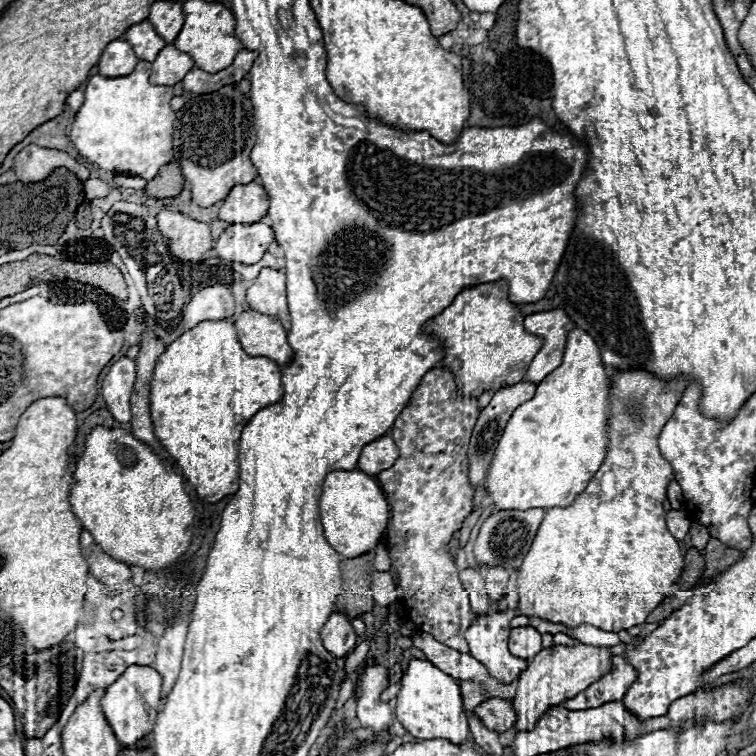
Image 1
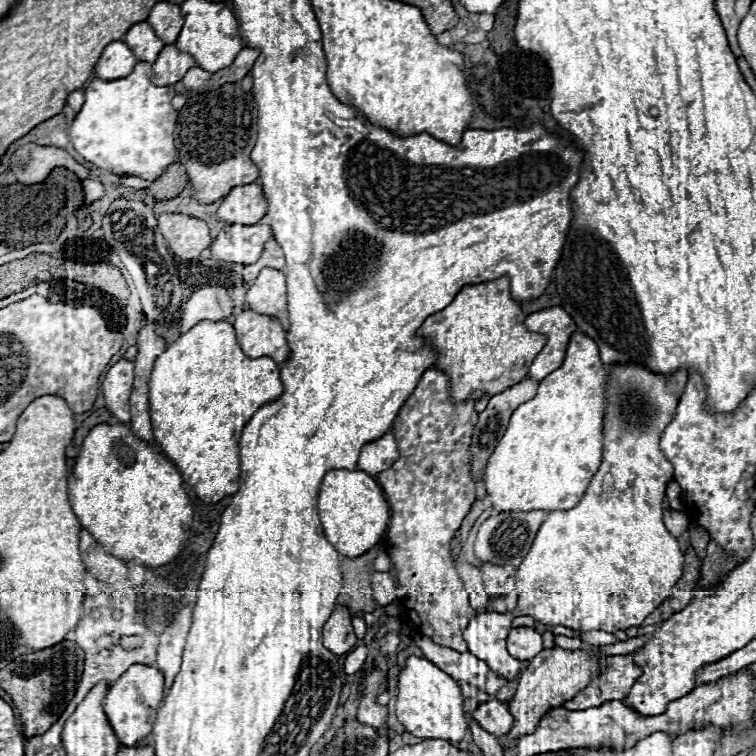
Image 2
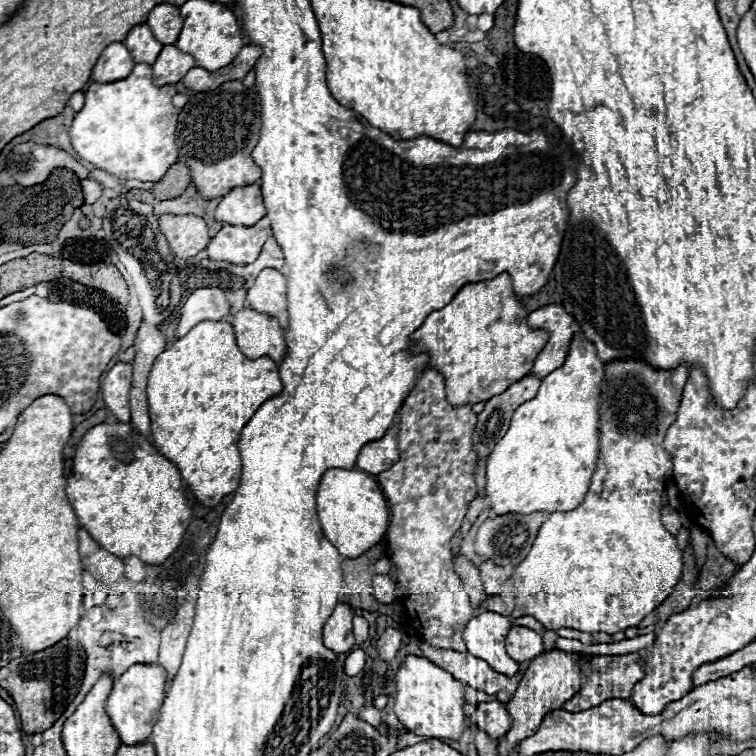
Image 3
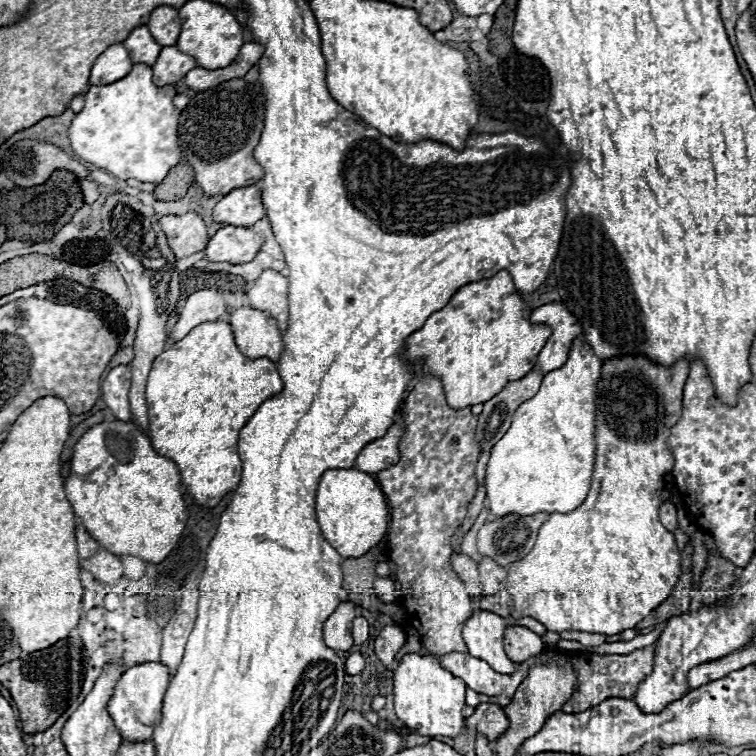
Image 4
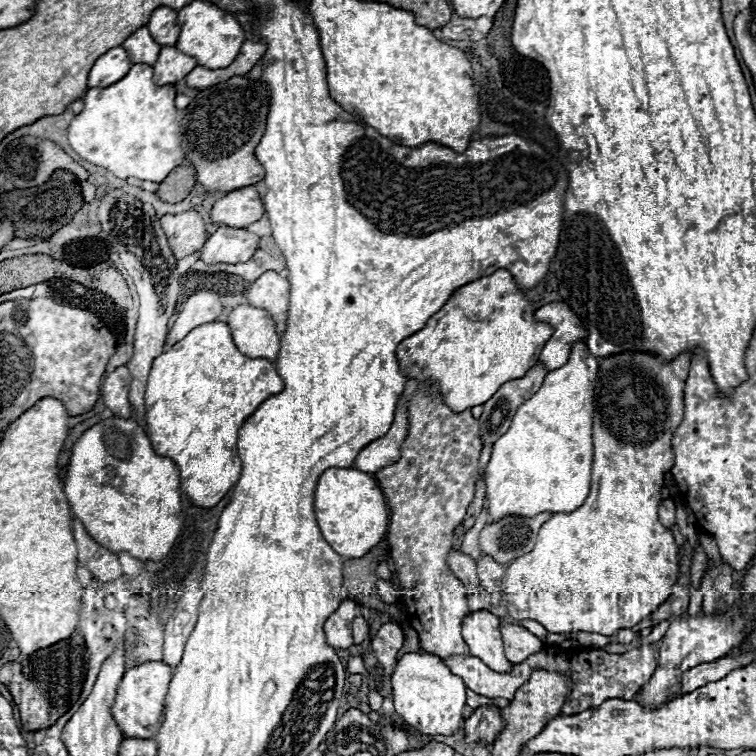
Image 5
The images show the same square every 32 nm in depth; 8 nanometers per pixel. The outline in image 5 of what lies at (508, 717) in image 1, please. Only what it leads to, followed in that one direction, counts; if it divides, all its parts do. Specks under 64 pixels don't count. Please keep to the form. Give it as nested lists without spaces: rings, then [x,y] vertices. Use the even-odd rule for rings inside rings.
[[[480,706],[474,710],[474,714],[470,718],[466,718],[464,728],[462,728],[462,736],[464,742],[482,742],[482,744],[492,744],[494,738],[500,734],[502,730],[502,718],[500,718],[500,710],[494,706]]]

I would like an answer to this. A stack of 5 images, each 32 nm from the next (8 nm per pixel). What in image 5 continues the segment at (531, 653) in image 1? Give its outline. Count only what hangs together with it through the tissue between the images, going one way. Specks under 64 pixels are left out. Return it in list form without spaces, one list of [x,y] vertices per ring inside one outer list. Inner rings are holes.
[[[502,618],[502,638],[504,638],[504,654],[512,664],[518,664],[538,652],[544,646],[540,638],[530,634],[524,626],[510,624]]]

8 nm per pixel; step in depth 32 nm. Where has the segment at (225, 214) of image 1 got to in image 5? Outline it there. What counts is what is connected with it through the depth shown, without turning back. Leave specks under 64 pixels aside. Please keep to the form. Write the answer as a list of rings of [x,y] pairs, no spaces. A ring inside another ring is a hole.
[[[254,186],[232,190],[212,206],[212,222],[232,228],[248,228],[260,220],[262,214],[264,206]]]

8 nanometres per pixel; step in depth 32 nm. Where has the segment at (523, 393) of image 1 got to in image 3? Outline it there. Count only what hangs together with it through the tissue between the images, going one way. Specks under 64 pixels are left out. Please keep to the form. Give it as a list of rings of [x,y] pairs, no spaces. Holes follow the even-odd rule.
[[[528,374],[526,378],[510,384],[502,394],[492,396],[486,402],[484,410],[478,414],[478,424],[474,430],[474,444],[478,458],[488,456],[494,450],[494,444],[510,428],[510,418],[514,410],[526,400],[532,400],[538,388],[540,388],[540,378]]]

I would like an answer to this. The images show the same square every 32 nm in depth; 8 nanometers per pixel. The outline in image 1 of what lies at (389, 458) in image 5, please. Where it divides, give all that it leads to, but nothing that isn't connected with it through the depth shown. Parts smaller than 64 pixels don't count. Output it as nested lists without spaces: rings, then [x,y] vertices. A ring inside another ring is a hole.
[[[386,434],[362,448],[362,454],[358,460],[358,470],[366,472],[366,474],[378,474],[378,472],[390,468],[390,464],[394,464],[394,460],[398,460],[398,448],[396,448],[392,436]]]

